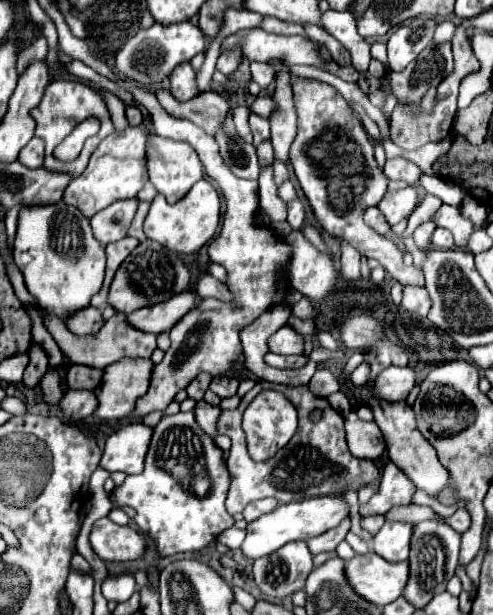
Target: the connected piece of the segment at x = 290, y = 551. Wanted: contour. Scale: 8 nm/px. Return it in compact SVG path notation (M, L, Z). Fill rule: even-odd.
M291 542L281 550L257 558L253 562L253 578L257 588L271 598L287 598L305 588L305 580L313 570L311 552L305 542Z

